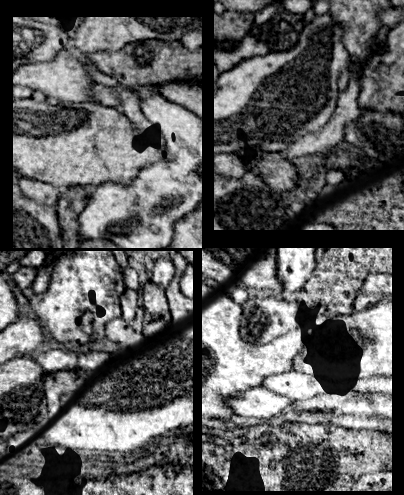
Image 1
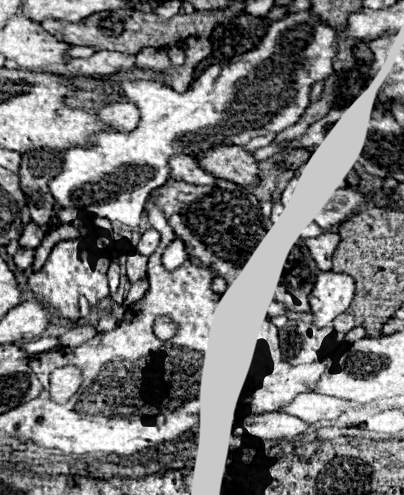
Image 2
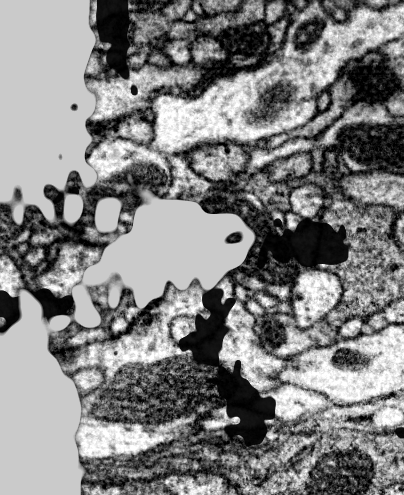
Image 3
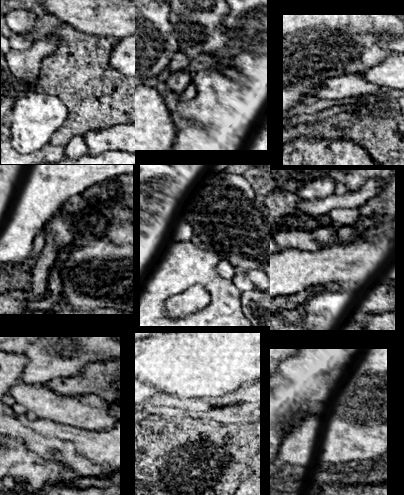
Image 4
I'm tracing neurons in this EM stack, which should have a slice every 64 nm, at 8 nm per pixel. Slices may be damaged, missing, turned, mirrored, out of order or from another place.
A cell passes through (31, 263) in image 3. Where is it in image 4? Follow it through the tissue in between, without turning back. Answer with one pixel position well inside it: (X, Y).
(177, 82)

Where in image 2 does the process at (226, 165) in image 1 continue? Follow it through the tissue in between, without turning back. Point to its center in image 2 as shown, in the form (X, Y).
(183, 168)

